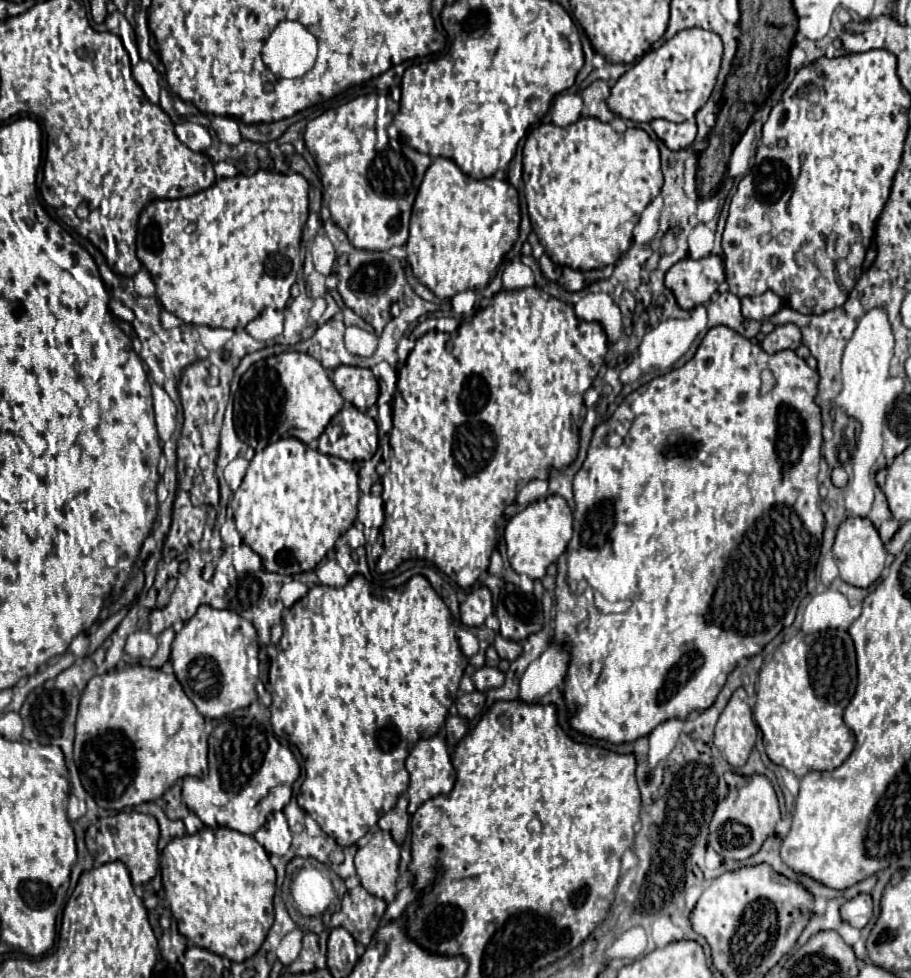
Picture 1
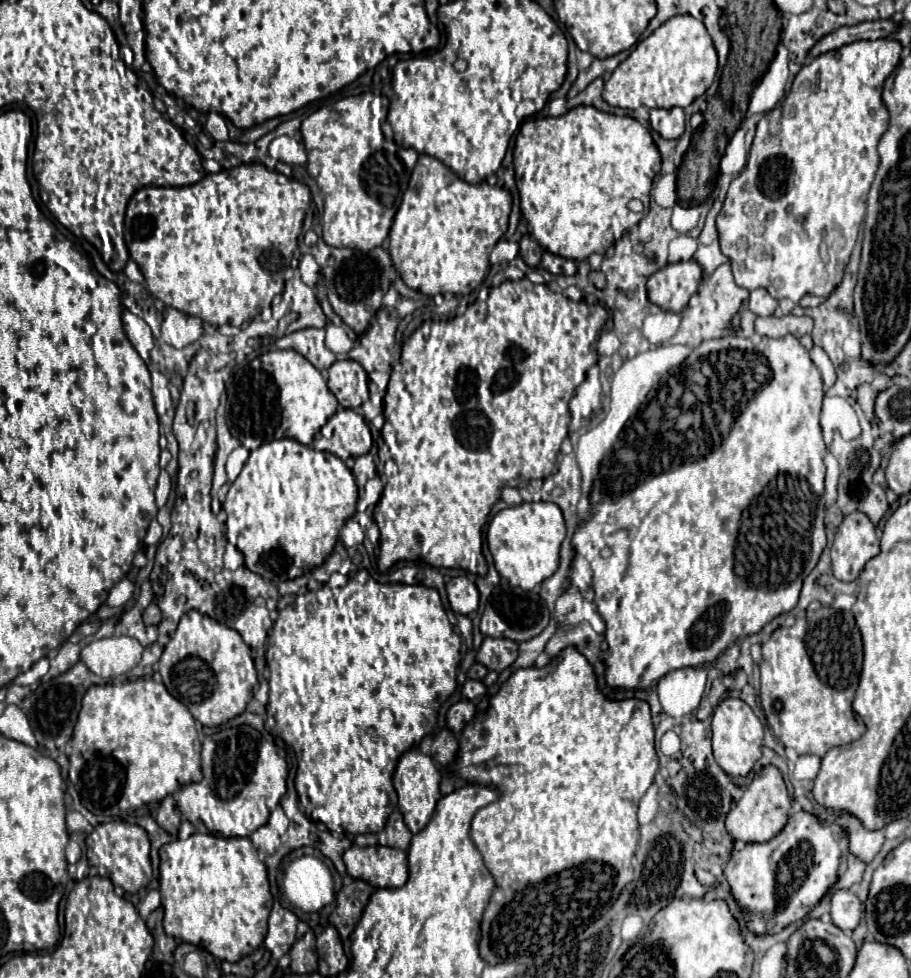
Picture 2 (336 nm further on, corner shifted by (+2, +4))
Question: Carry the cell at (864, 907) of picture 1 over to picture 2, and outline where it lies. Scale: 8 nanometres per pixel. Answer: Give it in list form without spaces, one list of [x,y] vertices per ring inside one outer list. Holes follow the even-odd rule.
[[[840,889],[832,895],[830,915],[836,927],[844,929],[846,933],[852,933],[858,927],[858,921],[862,915],[862,903],[848,889]]]

